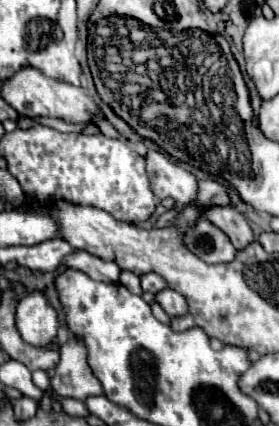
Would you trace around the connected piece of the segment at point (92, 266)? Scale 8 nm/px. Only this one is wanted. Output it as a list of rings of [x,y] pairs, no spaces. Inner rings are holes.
[[[86,251],[72,253],[72,255],[66,259],[66,267],[84,271],[84,273],[88,273],[92,279],[104,281],[104,283],[118,283],[118,281],[120,281],[120,273],[122,273],[122,269],[120,269],[116,263],[104,261],[104,259],[94,257],[94,255],[86,253]]]

